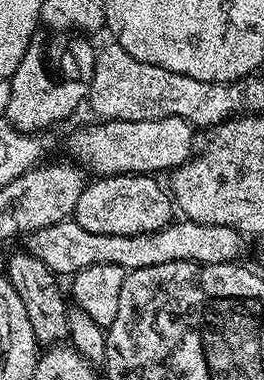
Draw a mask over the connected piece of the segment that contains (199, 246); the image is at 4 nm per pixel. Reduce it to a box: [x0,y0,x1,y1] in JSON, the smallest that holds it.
[26,220,244,276]

